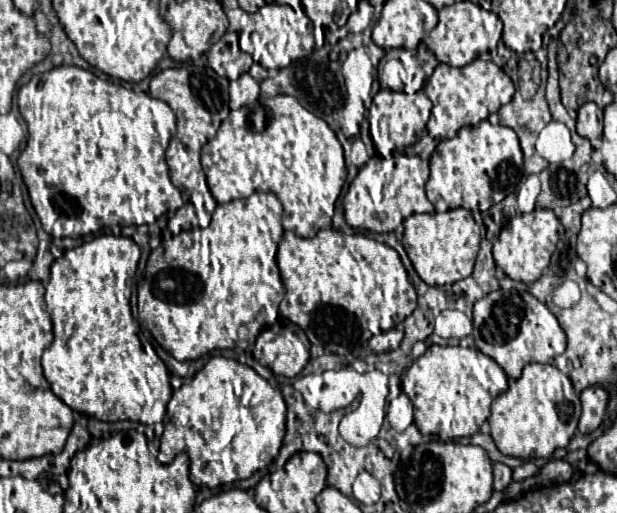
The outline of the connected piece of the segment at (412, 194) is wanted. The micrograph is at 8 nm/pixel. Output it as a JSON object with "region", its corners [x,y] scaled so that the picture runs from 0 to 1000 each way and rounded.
{"region":[[[642,296],[639,308],[605,302],[583,327],[580,343],[567,355],[567,366],[554,390],[564,441],[571,441],[574,448],[603,448],[619,456],[642,448],[665,417],[677,417],[677,413],[700,417],[703,402],[690,386],[690,370],[687,370],[694,339],[697,339],[694,316],[674,300],[661,304]]]}

